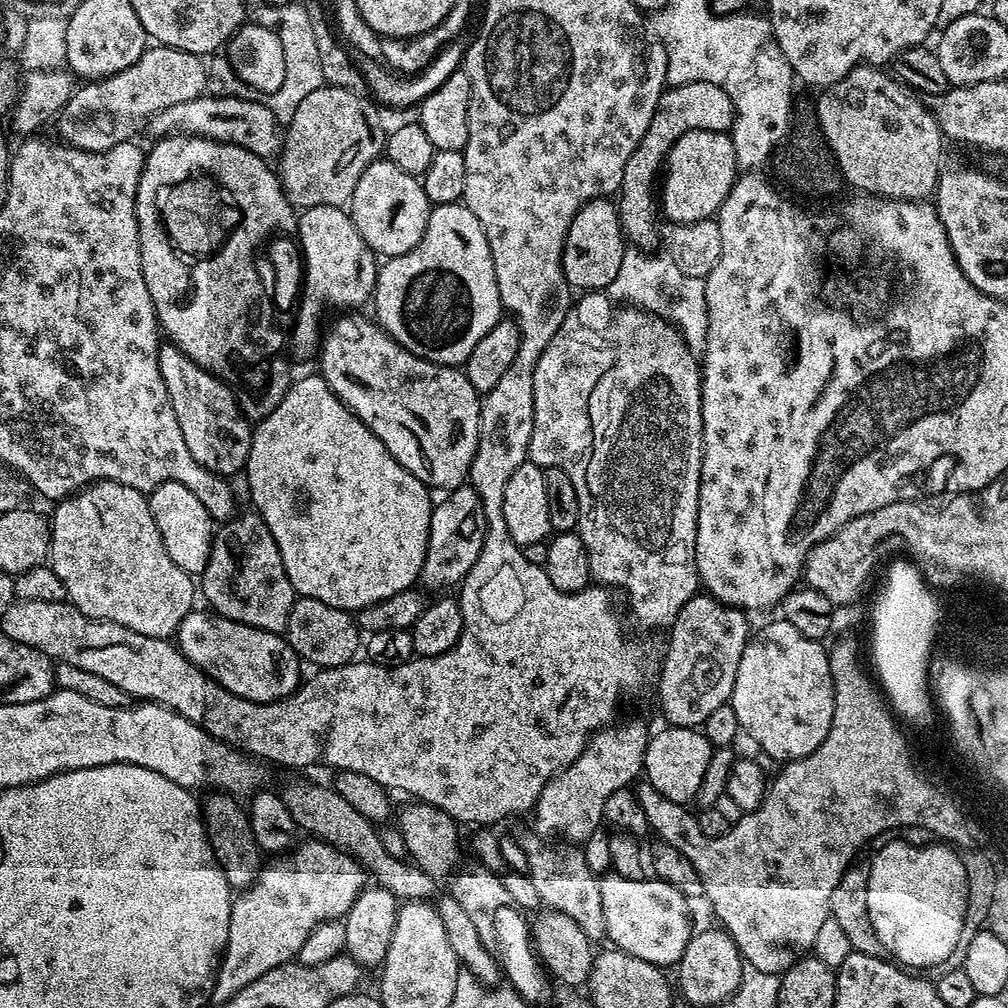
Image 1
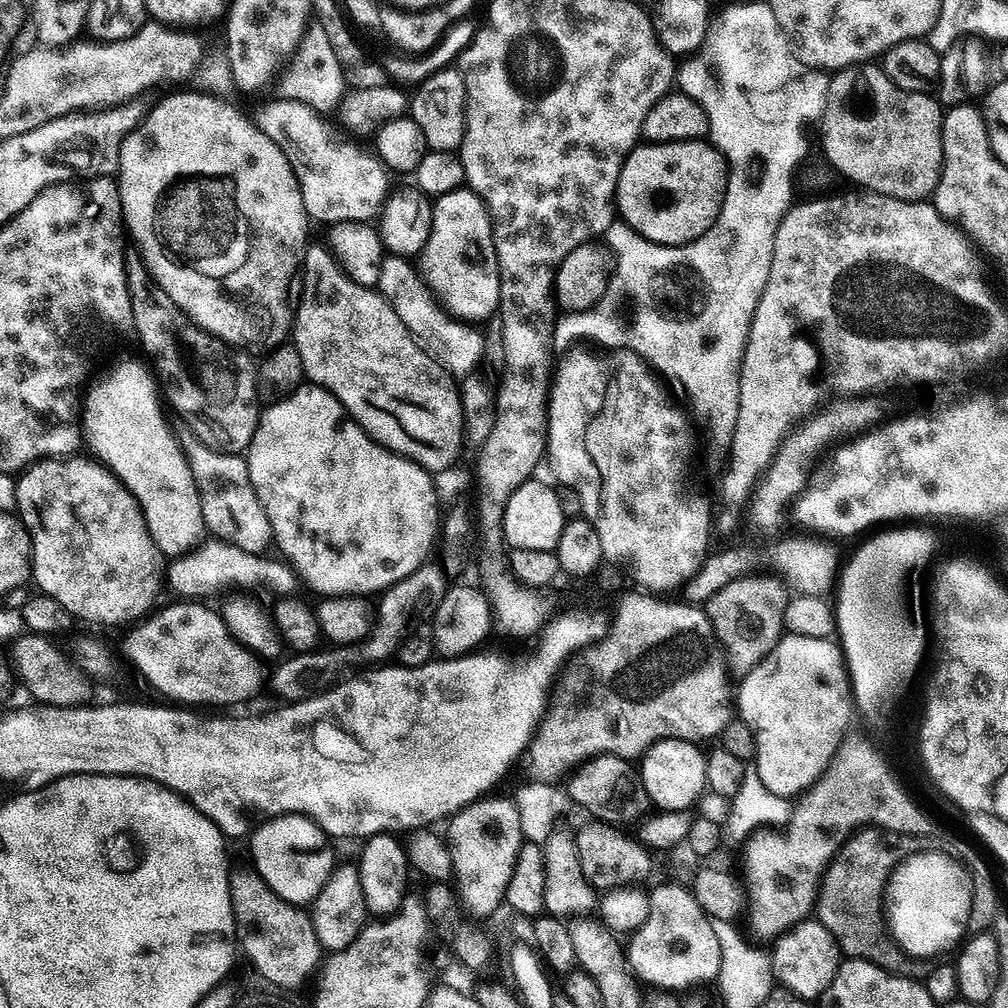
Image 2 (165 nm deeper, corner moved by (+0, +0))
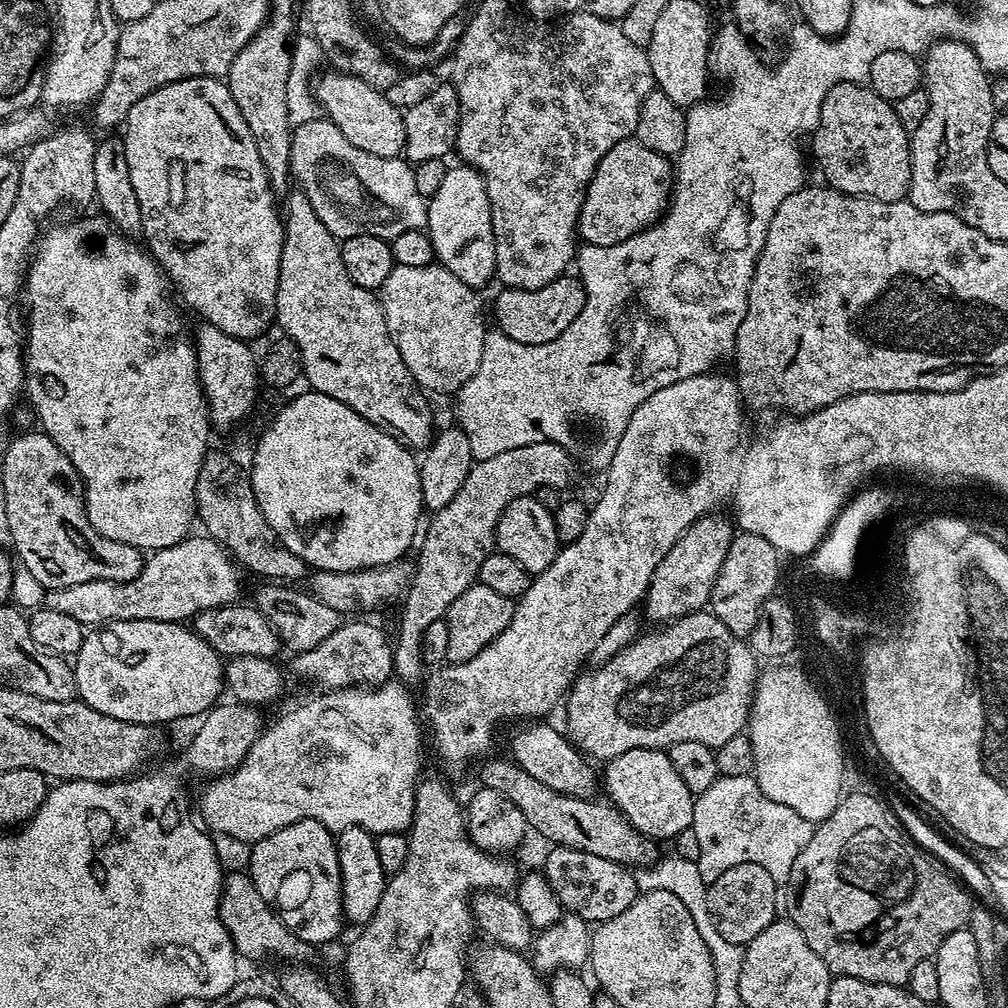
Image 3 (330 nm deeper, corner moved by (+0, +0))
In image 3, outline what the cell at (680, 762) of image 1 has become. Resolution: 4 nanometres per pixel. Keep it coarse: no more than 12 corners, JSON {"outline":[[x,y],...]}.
{"outline":[[667,751],[607,761],[607,799],[642,834],[692,827],[694,797]]}

